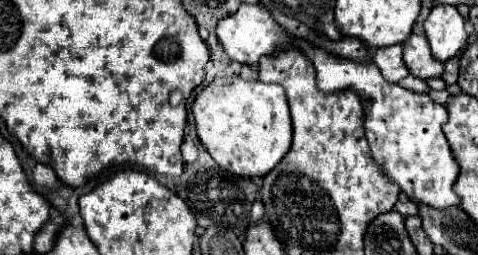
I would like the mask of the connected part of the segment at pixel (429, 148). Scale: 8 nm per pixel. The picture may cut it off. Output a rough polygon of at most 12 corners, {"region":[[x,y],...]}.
{"region":[[298,44],[322,92],[356,90],[384,174],[414,202],[460,204],[448,110],[376,64]]}

